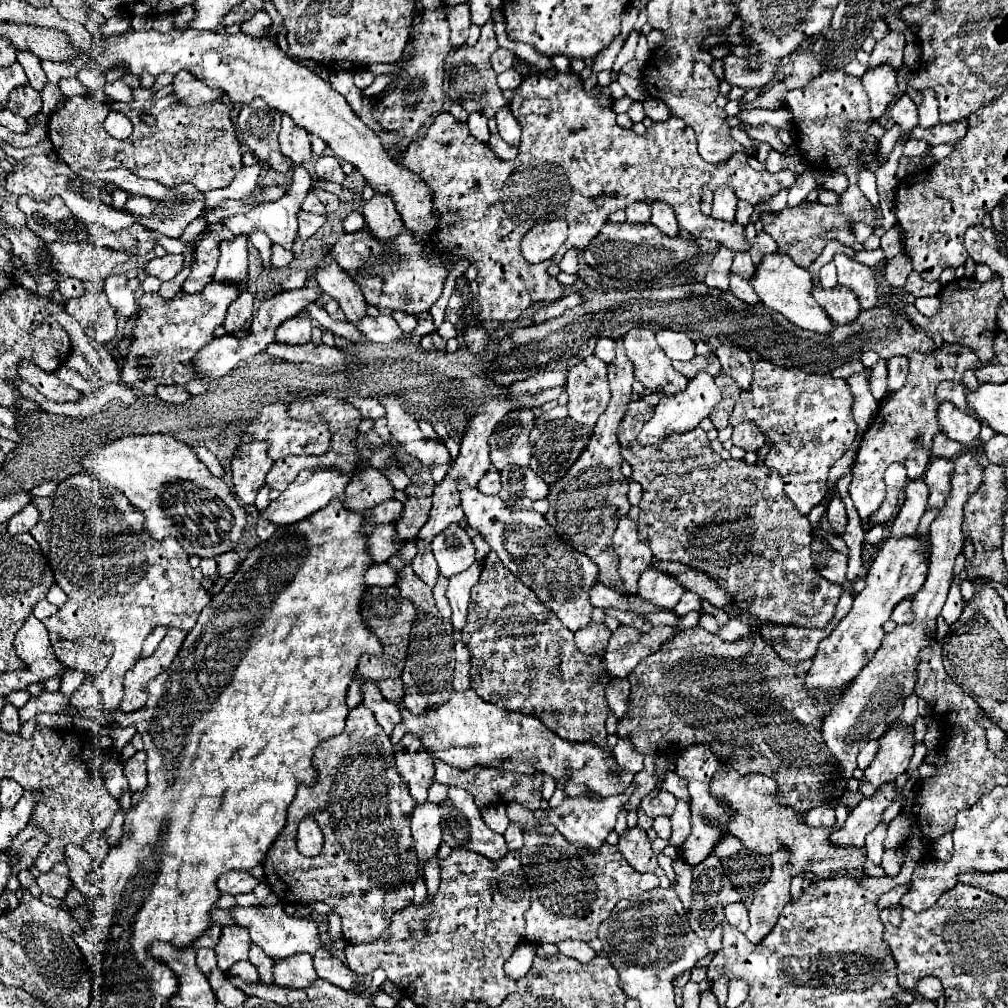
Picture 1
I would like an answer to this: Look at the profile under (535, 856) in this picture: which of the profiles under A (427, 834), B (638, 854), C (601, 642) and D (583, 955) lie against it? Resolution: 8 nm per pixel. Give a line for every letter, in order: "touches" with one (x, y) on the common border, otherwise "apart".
A: apart
B: touches (629, 862)
C: apart
D: touches (572, 940)

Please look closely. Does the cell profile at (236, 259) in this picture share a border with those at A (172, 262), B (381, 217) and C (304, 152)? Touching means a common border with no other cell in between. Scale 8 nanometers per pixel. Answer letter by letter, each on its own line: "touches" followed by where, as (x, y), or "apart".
A: apart
B: apart
C: apart

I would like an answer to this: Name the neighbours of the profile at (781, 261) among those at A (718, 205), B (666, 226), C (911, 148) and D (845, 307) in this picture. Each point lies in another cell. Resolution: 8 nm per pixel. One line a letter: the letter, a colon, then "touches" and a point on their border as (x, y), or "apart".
A: apart
B: apart
C: apart
D: touches (819, 304)

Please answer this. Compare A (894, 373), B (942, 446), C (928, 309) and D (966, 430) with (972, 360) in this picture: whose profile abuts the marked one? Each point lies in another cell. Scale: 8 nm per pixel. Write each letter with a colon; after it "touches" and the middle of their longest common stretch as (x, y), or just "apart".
A: touches (905, 378)
B: touches (933, 438)
C: apart
D: touches (937, 417)

